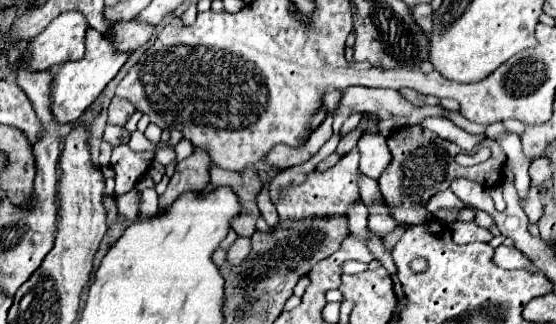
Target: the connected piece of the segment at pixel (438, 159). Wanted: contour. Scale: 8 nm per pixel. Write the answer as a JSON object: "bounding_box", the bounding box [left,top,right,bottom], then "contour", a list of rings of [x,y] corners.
{"bounding_box":[379,126,507,208],"contour":[[[407,126],[407,128],[393,132],[387,138],[387,146],[393,154],[393,160],[379,178],[379,188],[383,192],[385,204],[391,208],[415,208],[415,206],[425,208],[431,196],[447,190],[455,178],[473,180],[481,184],[483,188],[501,184],[501,174],[503,174],[507,156],[495,140],[487,140],[487,142],[489,142],[487,146],[491,148],[491,158],[479,166],[463,168],[455,162],[455,156],[461,152],[461,148],[457,144],[441,140],[435,132],[423,130],[421,126]]]}

